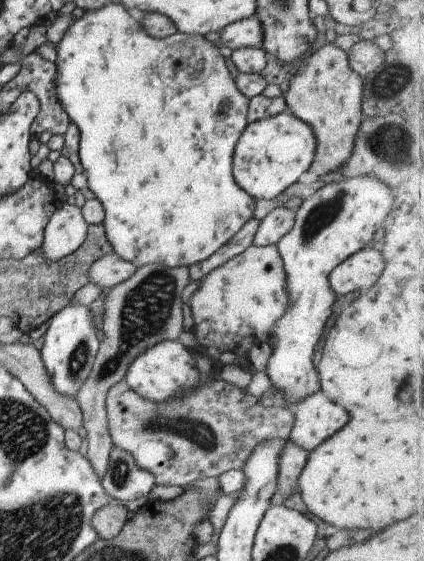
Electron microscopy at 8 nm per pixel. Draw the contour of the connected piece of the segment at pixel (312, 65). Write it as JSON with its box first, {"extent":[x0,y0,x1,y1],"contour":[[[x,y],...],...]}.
{"extent":[283,43,364,181],"contour":[[[334,43],[313,50],[303,65],[298,68],[291,80],[288,92],[283,96],[286,99],[287,109],[295,117],[311,125],[317,140],[315,155],[304,181],[320,180],[319,177],[325,177],[327,173],[337,171],[337,169],[341,170],[352,156],[355,138],[363,121],[363,88],[364,78],[350,68],[347,52],[337,48]]]}

